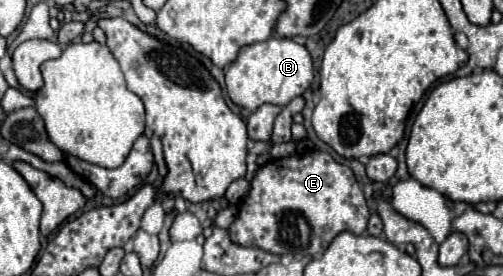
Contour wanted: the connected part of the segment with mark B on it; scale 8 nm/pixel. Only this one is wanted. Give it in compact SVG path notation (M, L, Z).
M269 37L263 43L253 43L241 49L235 63L225 71L225 85L231 101L249 111L259 109L265 103L287 105L293 97L303 95L313 81L313 61L309 51L293 39Z

